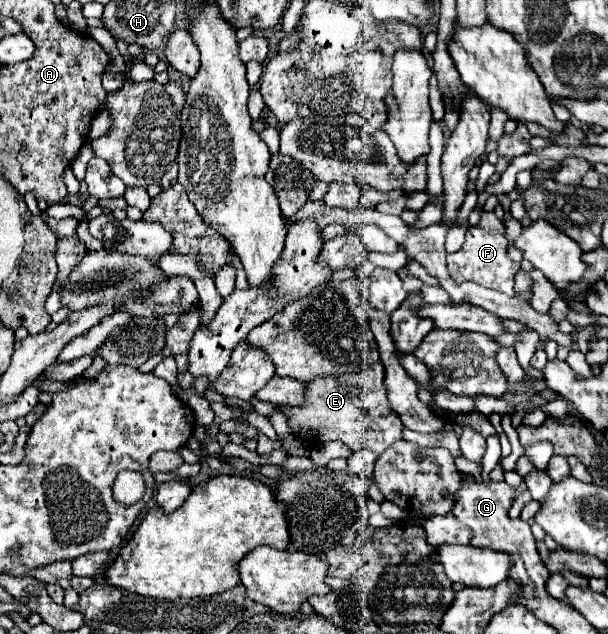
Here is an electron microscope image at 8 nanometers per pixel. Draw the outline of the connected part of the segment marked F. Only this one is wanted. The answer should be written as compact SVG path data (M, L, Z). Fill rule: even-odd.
M484 211L476 227L466 231L466 241L460 251L448 255L448 273L456 283L474 281L484 287L498 289L502 293L514 293L514 275L520 269L520 263L508 257L508 239L504 223L492 213Z

